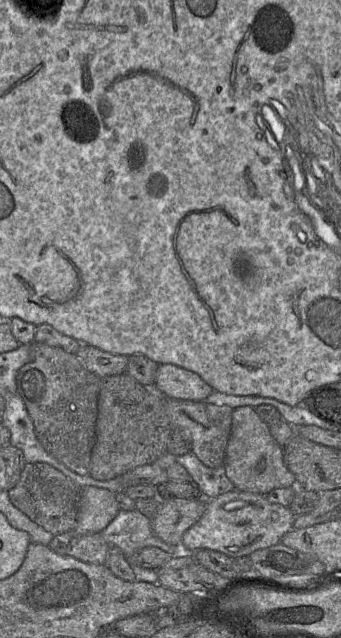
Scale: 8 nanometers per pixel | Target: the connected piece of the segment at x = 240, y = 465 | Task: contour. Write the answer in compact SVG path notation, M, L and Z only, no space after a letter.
M251 406L233 410L224 467L236 490L265 495L273 489L296 487L296 478L284 462L283 448L271 436L269 425L260 419Z

